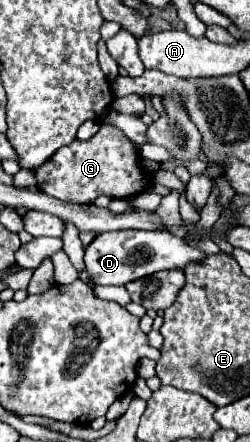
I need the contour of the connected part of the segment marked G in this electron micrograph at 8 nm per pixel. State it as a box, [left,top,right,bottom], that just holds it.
[34,125,150,203]

